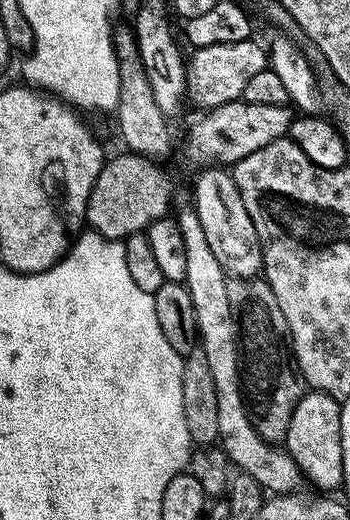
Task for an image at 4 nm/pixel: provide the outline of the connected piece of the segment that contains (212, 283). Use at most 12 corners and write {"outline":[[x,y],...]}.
{"outline":[[200,216],[176,217],[185,283],[216,384],[219,443],[265,491],[301,487],[299,465],[265,442],[242,395],[227,272]]}

